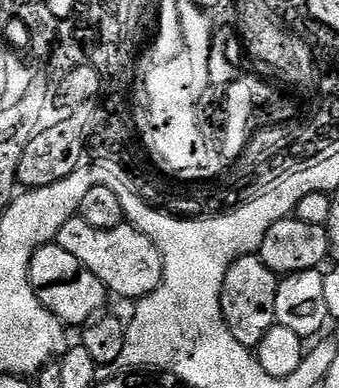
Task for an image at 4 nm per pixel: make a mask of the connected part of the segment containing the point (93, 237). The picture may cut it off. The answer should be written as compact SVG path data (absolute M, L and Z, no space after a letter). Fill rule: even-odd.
M76 217L61 225L54 242L65 249L65 253L77 257L93 277L104 283L112 296L138 301L156 291L163 280L163 258L157 245L126 221L117 229L96 229L89 221Z

